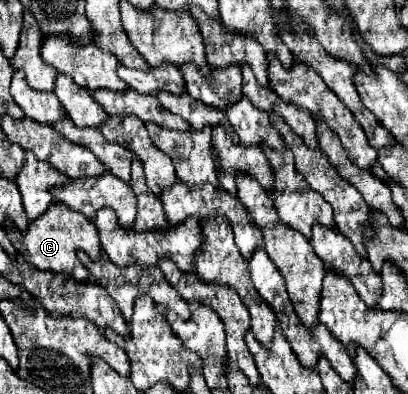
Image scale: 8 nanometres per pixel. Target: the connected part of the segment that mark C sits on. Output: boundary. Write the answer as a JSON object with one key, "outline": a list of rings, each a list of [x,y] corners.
{"outline":[[[60,202],[52,204],[52,208],[48,208],[48,212],[40,216],[40,220],[30,222],[28,234],[22,238],[20,246],[22,246],[20,254],[28,264],[36,266],[38,270],[64,274],[68,280],[74,280],[78,284],[90,282],[90,272],[78,260],[78,250],[84,250],[90,256],[90,260],[104,258],[96,224],[86,216],[80,216],[80,212],[72,212],[70,208],[64,208],[64,204]]]}

